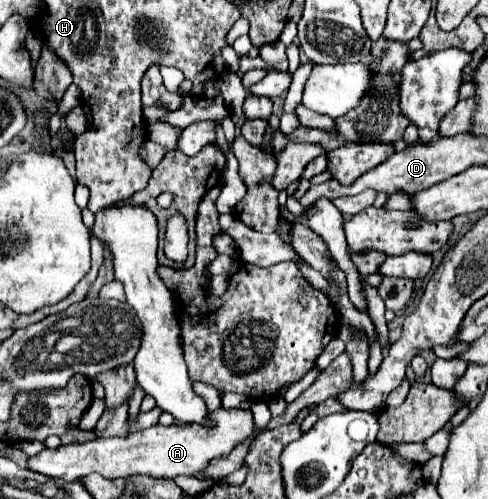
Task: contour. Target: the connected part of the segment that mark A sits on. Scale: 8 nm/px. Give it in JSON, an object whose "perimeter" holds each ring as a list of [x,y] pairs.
{"perimeter":[[[220,407],[210,417],[216,421],[214,427],[182,425],[182,423],[174,423],[170,427],[154,425],[150,429],[132,433],[128,437],[106,437],[86,443],[70,443],[70,445],[60,445],[54,451],[44,449],[28,459],[28,469],[64,481],[80,481],[90,473],[100,473],[104,479],[118,479],[118,477],[126,479],[132,475],[174,479],[178,475],[194,475],[202,471],[214,457],[228,455],[238,443],[252,437],[254,421],[250,411],[242,409],[228,411]]]}

